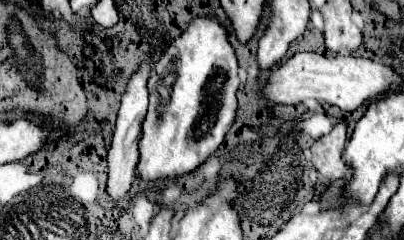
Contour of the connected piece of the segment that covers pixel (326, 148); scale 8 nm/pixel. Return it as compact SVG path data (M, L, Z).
M337 123L331 133L319 137L313 145L311 145L311 163L313 167L327 179L343 179L347 177L349 169L341 159L341 153L345 149L347 143L347 133L345 133L345 125Z

